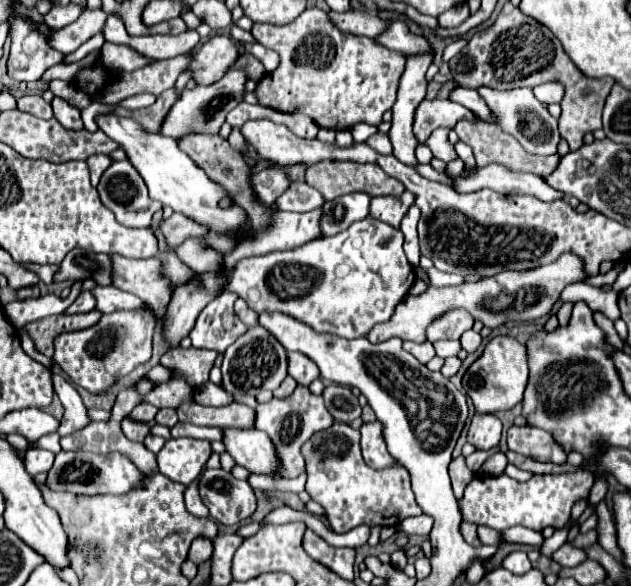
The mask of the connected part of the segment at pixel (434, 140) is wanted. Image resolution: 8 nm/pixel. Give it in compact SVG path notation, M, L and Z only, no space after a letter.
M437 129L437 131L435 131L435 133L431 133L431 135L429 135L429 139L425 141L425 145L433 151L433 155L435 155L437 159L443 159L445 163L449 163L449 161L457 159L455 147L449 143L447 135L449 135L449 129Z

